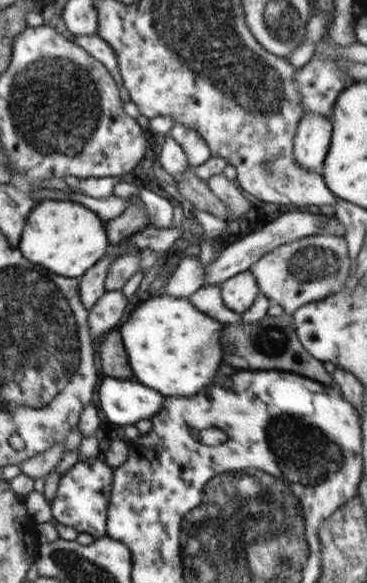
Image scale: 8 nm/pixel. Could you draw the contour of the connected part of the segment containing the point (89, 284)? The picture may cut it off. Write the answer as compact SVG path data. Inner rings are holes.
M110 246L104 258L90 268L84 276L79 278L79 293L82 304L90 310L96 301L107 291L105 287L106 275L110 263L118 256L118 246Z

